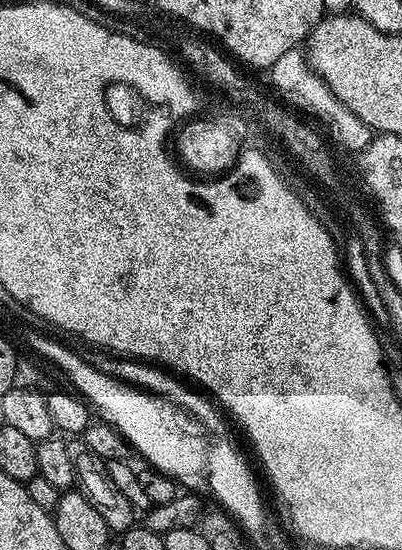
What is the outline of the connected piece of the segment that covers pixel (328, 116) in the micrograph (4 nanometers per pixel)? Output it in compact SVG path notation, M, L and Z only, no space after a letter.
M300 49L283 52L283 56L279 56L279 60L275 60L275 64L268 67L267 74L273 77L273 86L281 93L277 93L280 101L285 106L312 119L334 147L337 145L341 150L354 150L354 152L368 148L369 141L375 136L375 131L367 124L363 124L363 120L359 120L359 116L355 116L351 108L347 108L337 99L335 92L331 92L331 88L327 88L325 81L309 67L308 57Z

